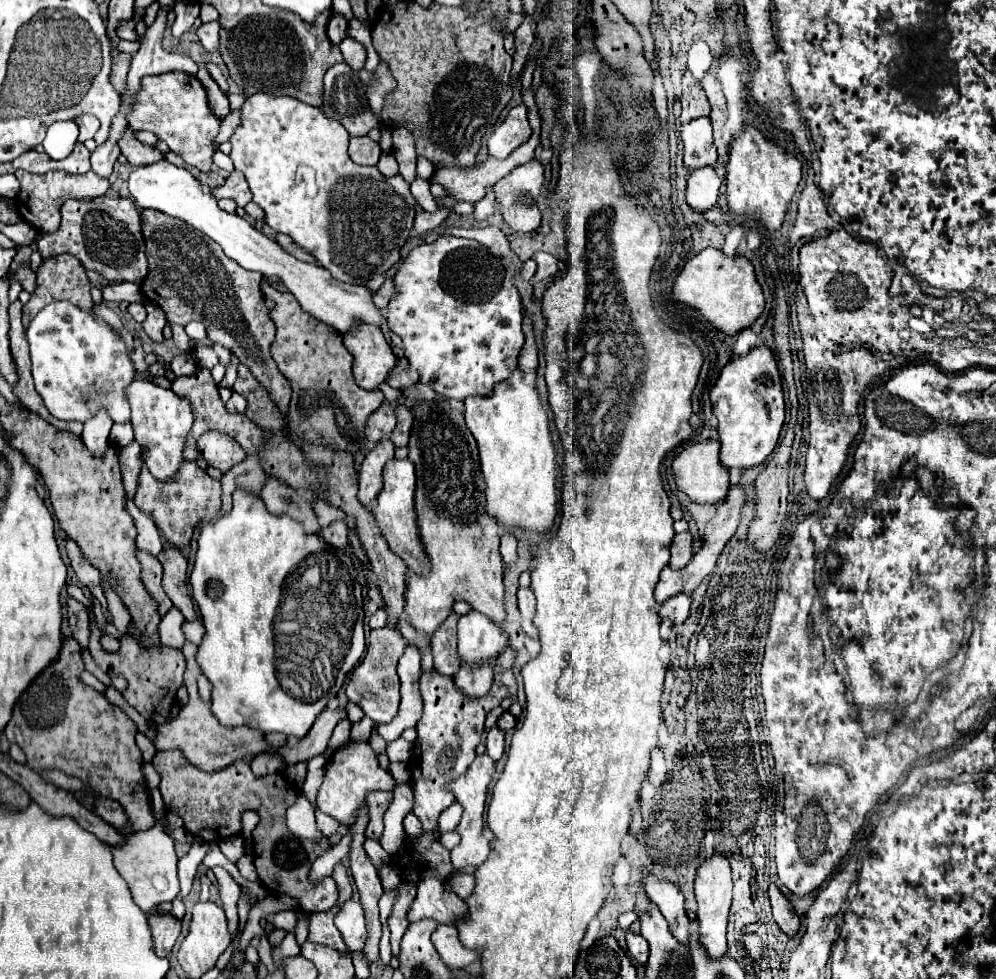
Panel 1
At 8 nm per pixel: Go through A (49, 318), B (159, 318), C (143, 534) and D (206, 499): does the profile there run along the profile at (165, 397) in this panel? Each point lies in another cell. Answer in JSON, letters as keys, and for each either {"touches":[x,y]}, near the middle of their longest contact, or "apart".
{"A":{"touches":[128,399]},"B":"apart","C":"apart","D":{"touches":[157,477]}}

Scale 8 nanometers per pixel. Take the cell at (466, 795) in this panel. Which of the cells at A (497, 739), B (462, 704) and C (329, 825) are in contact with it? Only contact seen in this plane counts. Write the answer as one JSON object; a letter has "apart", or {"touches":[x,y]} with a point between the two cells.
{"A":{"touches":[491,757]},"B":{"touches":[456,776]},"C":"apart"}

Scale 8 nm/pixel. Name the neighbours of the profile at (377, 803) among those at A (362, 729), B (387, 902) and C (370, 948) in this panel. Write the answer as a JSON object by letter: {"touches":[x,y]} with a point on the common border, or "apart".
{"A":"apart","B":"apart","C":{"touches":[367,822]}}

